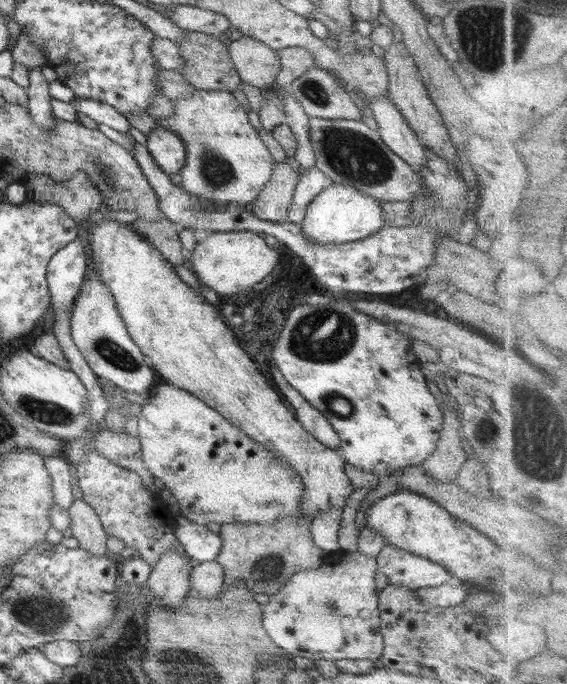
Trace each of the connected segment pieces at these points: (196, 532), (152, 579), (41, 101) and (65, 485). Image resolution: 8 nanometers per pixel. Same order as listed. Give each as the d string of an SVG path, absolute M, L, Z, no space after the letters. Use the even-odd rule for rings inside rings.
M178 521L178 540L185 552L198 563L212 562L216 560L222 537L210 531L205 525L198 525L188 521Z
M166 551L152 567L147 584L150 596L164 606L181 607L184 597L191 589L191 562L178 551Z
M40 67L29 70L29 85L26 92L29 101L25 107L30 111L33 121L47 133L54 126L55 116L50 106L52 98L49 93L49 82L42 75Z
M45 456L45 467L51 478L53 502L66 509L73 503L70 462L62 456Z

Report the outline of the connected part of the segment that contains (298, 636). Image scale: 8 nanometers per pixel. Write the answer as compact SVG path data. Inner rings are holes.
M360 551L353 553L346 553L342 562L336 562L336 556L334 556L334 564L322 563L318 568L301 570L296 574L290 576L290 578L284 583L284 586L276 592L276 594L269 596L269 602L263 604L263 627L266 629L267 635L288 655L301 656L302 658L310 658L310 660L326 659L336 662L337 660L350 659L350 660L374 660L374 662L380 658L382 651L384 650L383 636L380 629L381 618L379 609L379 596L375 583L375 572L377 571L377 557L365 555Z

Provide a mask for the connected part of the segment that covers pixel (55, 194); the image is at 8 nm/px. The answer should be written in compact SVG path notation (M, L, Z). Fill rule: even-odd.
M81 171L64 183L52 181L47 175L33 175L23 185L32 199L60 205L76 222L87 220L102 207L101 192Z

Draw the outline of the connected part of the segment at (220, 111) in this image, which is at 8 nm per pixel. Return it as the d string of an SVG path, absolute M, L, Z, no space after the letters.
M197 90L187 97L174 99L173 104L174 114L160 120L159 124L175 132L184 143L186 160L185 165L179 170L182 188L205 201L227 204L230 207L239 205L250 207L264 185L268 183L276 162L266 144L260 139L260 133L248 121L246 109L228 91Z

